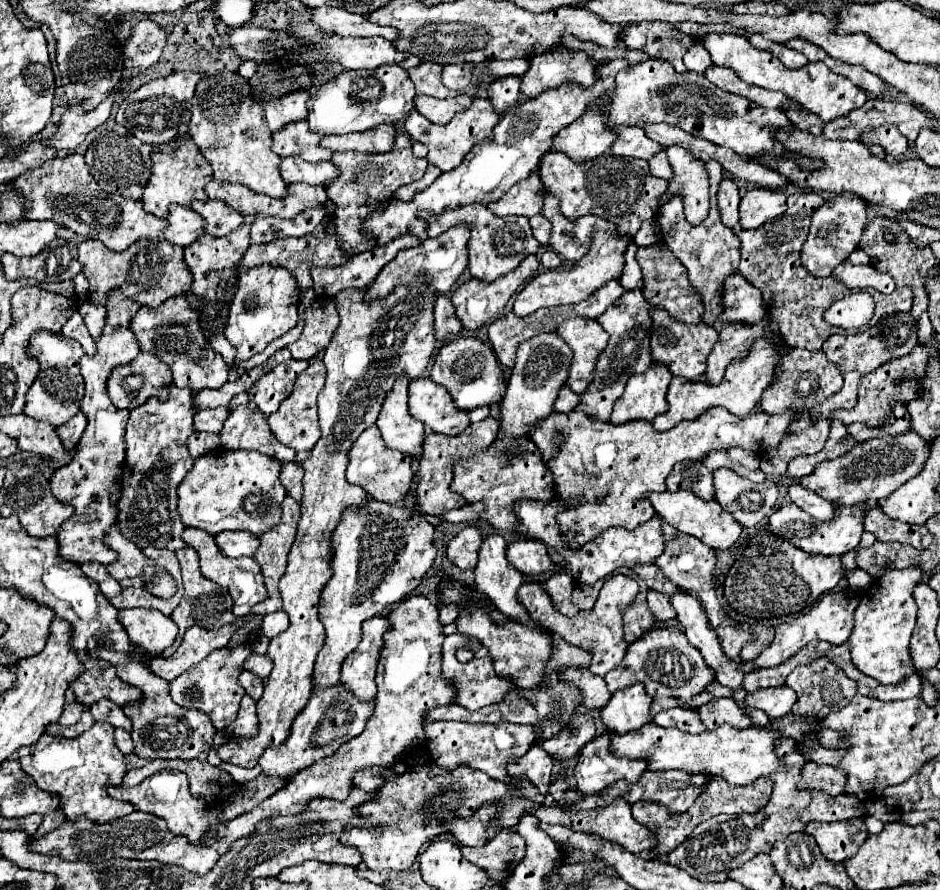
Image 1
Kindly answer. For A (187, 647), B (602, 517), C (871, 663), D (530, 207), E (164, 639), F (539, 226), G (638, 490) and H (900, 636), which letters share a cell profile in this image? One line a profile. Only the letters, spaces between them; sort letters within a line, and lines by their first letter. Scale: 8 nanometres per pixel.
A
B G
C H
D
E
F

